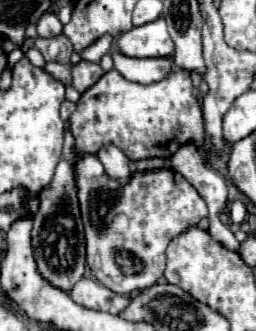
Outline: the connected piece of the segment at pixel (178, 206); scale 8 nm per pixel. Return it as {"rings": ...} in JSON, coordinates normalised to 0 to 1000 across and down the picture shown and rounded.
{"rings":[[[305,462],[305,511],[289,511],[289,547],[305,559],[305,607],[313,644],[336,692],[336,764],[344,764],[344,807],[359,831],[438,873],[461,891],[508,891],[516,879],[555,879],[602,861],[648,801],[648,746],[656,734],[750,692],[789,656],[813,656],[813,625],[773,577],[703,529],[664,511],[609,511],[578,523],[516,529],[500,559],[461,559],[406,523],[398,492],[383,474],[344,462]]]}

